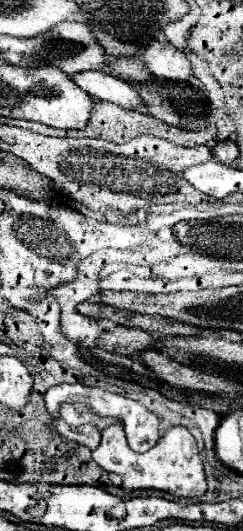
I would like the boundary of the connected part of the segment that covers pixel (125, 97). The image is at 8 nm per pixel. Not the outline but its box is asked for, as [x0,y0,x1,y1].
[72,70,144,112]

